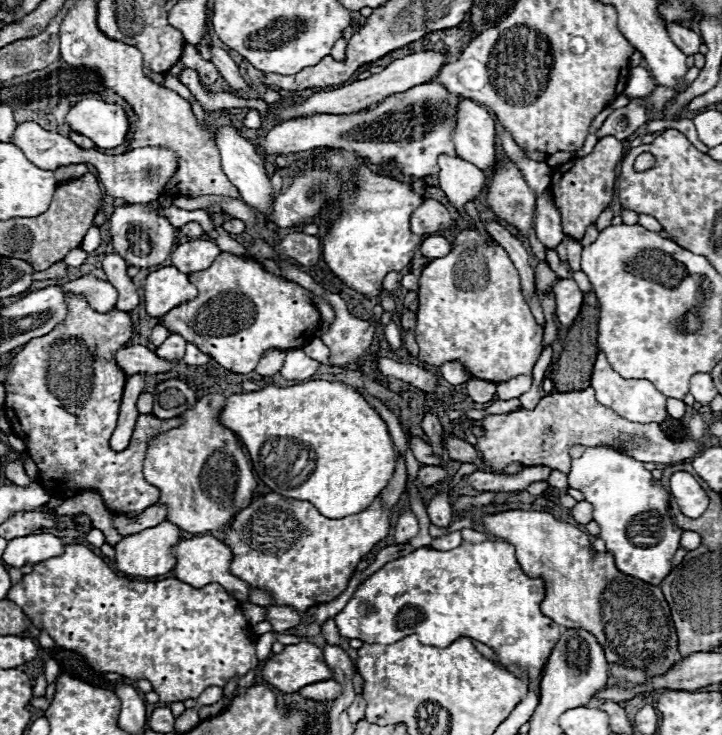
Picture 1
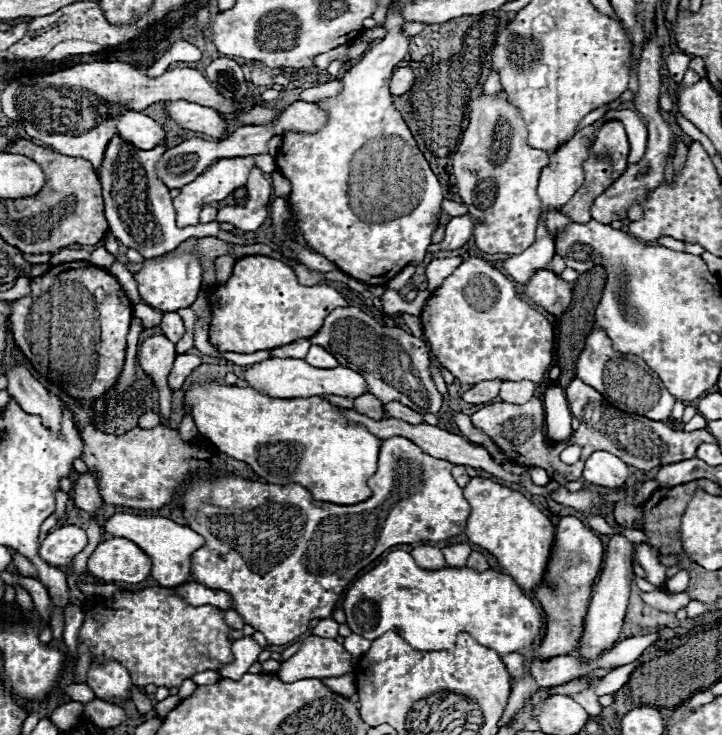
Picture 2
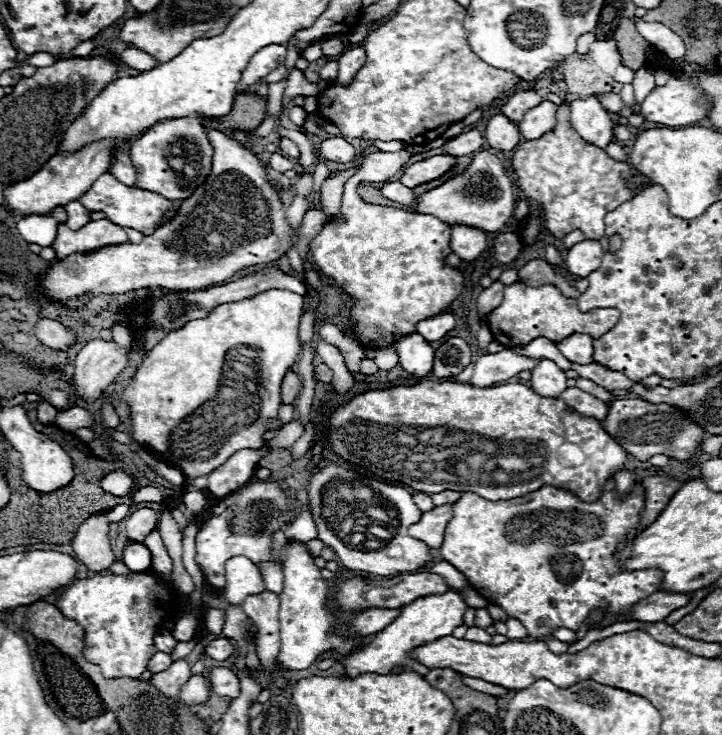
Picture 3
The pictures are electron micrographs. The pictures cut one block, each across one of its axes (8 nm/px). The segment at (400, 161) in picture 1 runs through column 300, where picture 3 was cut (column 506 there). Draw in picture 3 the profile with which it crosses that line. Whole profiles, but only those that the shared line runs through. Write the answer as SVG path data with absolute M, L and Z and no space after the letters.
M496 114L488 120L486 130L484 130L484 138L492 148L498 150L514 150L518 146L518 142L522 140L518 126L508 120L504 114Z

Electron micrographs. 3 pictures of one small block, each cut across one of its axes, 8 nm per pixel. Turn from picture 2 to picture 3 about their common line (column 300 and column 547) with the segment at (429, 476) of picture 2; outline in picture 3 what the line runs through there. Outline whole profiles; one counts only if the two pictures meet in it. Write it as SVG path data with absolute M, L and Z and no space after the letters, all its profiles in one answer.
M612 480L606 482L606 486L604 486L604 490L602 490L602 496L600 496L596 502L590 502L590 504L588 504L588 502L582 502L582 500L576 498L574 494L570 494L570 492L566 492L566 490L558 490L558 488L554 488L554 486L544 486L544 488L532 492L532 494L526 494L526 496L522 496L522 498L498 500L498 502L484 500L484 498L476 496L474 492L464 492L464 494L460 496L460 500L458 500L456 504L452 504L454 518L450 520L450 524L448 524L448 528L446 528L444 542L442 542L442 546L440 546L440 554L442 554L442 558L444 558L446 562L450 562L452 566L456 566L456 568L468 578L470 586L472 586L474 590L478 590L480 596L484 596L490 604L498 604L498 606L504 608L510 616L518 618L518 620L526 626L528 634L534 636L534 638L552 636L554 628L560 628L560 626L562 626L562 628L570 628L570 630L578 630L578 628L582 626L584 618L586 618L594 608L608 608L608 616L604 618L604 622L598 624L598 626L594 626L594 628L606 628L606 626L610 626L610 624L614 624L614 622L626 620L624 614L626 614L636 602L640 602L644 596L650 596L652 592L658 592L658 590L660 590L660 582L662 582L662 572L660 572L660 570L634 570L634 572L622 572L622 570L620 570L620 562L630 556L634 538L628 542L628 546L626 546L620 554L614 554L618 540L620 540L626 532L630 532L632 528L638 526L638 514L640 514L642 506L644 506L644 488L642 488L640 484L634 486L634 490L626 496L624 502L620 502L618 496L616 496L616 488L614 488L614 482L612 482Z

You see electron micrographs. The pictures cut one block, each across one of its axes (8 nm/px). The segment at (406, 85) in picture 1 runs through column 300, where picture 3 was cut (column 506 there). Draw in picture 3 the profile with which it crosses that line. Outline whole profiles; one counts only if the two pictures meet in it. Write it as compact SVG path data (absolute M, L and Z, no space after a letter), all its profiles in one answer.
M526 90L526 92L516 92L504 106L502 112L504 116L508 116L512 122L520 122L524 118L524 112L528 112L528 108L534 108L536 104L540 104L542 96L538 96L534 90Z

